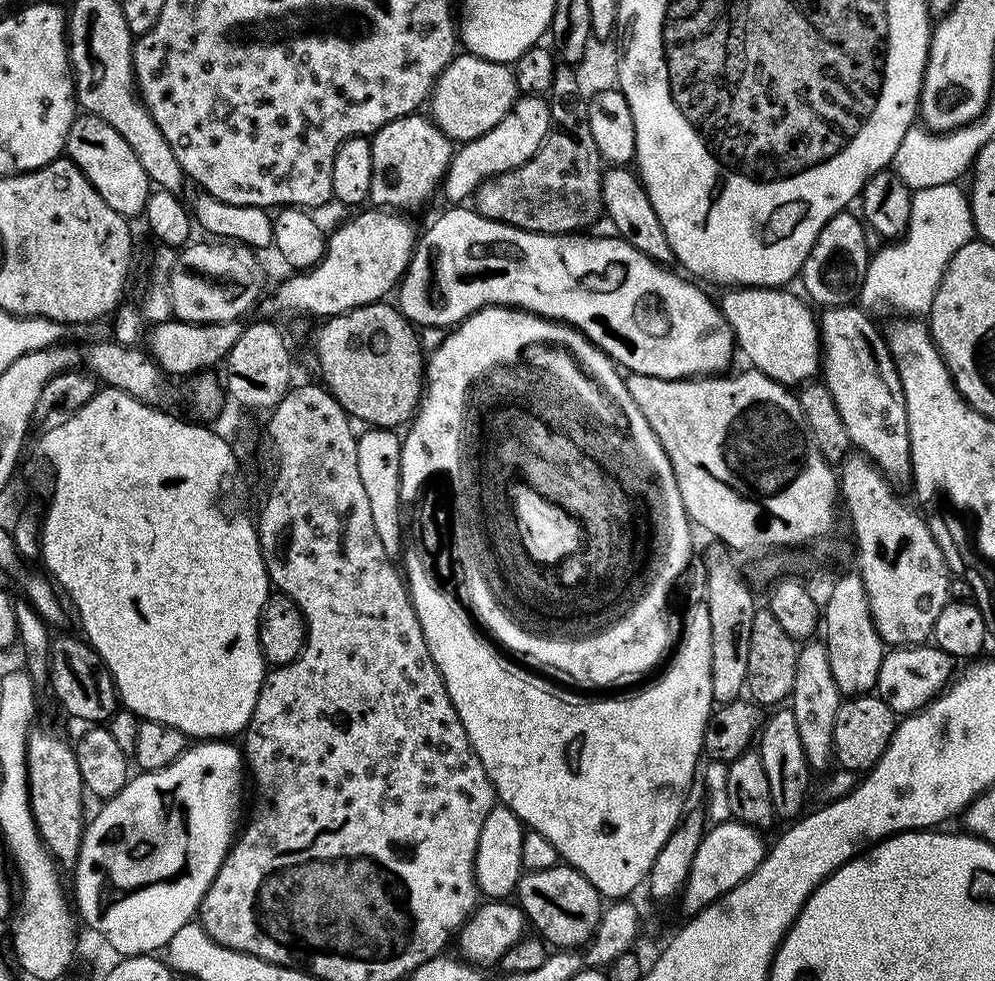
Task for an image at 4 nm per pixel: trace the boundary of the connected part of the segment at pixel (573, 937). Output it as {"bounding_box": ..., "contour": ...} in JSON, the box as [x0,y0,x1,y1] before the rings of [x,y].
{"bounding_box":[515,862,600,950],"contour":[[[563,862],[550,870],[525,871],[516,885],[515,895],[529,925],[533,929],[536,927],[541,932],[539,935],[556,950],[583,949],[600,921],[600,892],[579,870]]]}

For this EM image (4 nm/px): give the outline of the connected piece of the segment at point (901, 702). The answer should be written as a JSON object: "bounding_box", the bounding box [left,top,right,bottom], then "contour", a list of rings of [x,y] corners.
{"bounding_box":[875,643,953,714],"contour":[[[927,643],[915,646],[896,646],[885,651],[882,666],[878,670],[875,695],[890,706],[890,710],[897,714],[911,714],[920,711],[925,704],[953,679],[953,657],[947,656],[941,648],[929,646]]]}

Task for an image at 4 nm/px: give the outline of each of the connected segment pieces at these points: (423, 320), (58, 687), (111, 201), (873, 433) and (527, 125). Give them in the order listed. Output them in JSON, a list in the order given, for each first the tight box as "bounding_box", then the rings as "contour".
[{"bounding_box":[398,206,737,380],"contour":[[[448,206],[425,232],[419,233],[408,268],[398,283],[399,312],[420,328],[448,330],[479,308],[523,308],[572,325],[629,373],[683,380],[729,371],[732,352],[737,351],[736,338],[717,301],[711,300],[699,283],[675,276],[671,267],[646,258],[615,234],[588,235],[592,234],[548,236],[491,220],[472,206]]]},{"bounding_box":[49,636,118,722],"contour":[[[76,636],[51,637],[49,646],[50,687],[56,700],[76,720],[106,722],[118,710],[118,697],[112,675],[88,641]]]},{"bounding_box":[66,115,150,218],"contour":[[[77,115],[70,126],[66,156],[76,163],[82,174],[86,174],[90,186],[94,186],[94,190],[98,190],[102,199],[112,209],[118,210],[118,214],[133,218],[132,216],[139,217],[143,213],[150,191],[148,175],[138,163],[134,150],[130,150],[126,138],[122,138],[122,134],[118,134],[118,130],[110,126],[110,122],[102,122],[102,118],[97,116]]]},{"bounding_box":[819,304,912,486],"contour":[[[852,304],[824,308],[819,313],[822,383],[828,388],[838,415],[846,426],[851,447],[857,453],[867,456],[893,485],[901,486],[900,484],[904,483],[907,485],[912,474],[912,460],[902,382],[898,378],[898,370],[892,361],[885,333],[881,329],[879,332],[875,322],[867,315],[871,316],[863,307]]]},{"bounding_box":[440,94,551,204],"contour":[[[524,94],[517,97],[512,109],[507,112],[493,130],[461,143],[452,155],[451,162],[444,174],[440,192],[451,203],[460,204],[478,189],[479,184],[491,176],[520,168],[539,150],[551,131],[551,107],[539,95]]]}]

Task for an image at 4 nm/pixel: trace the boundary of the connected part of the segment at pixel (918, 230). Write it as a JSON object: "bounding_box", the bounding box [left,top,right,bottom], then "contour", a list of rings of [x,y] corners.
{"bounding_box":[858,183,976,318],"contour":[[[953,183],[948,185],[930,186],[929,189],[918,189],[912,193],[912,205],[910,206],[910,222],[908,228],[904,231],[904,235],[893,239],[891,242],[885,243],[883,246],[877,248],[871,253],[868,269],[864,275],[864,285],[860,288],[860,294],[858,297],[859,303],[863,305],[865,309],[873,310],[872,308],[893,308],[894,311],[900,312],[896,314],[903,314],[908,318],[920,318],[923,314],[931,313],[932,303],[934,302],[934,294],[938,290],[938,286],[942,282],[942,274],[946,270],[946,266],[950,262],[950,258],[954,254],[958,254],[958,250],[962,250],[962,246],[966,246],[968,240],[973,239],[976,227],[972,221],[972,205],[970,203],[970,196],[967,191],[964,192],[959,188],[959,183]]]}

